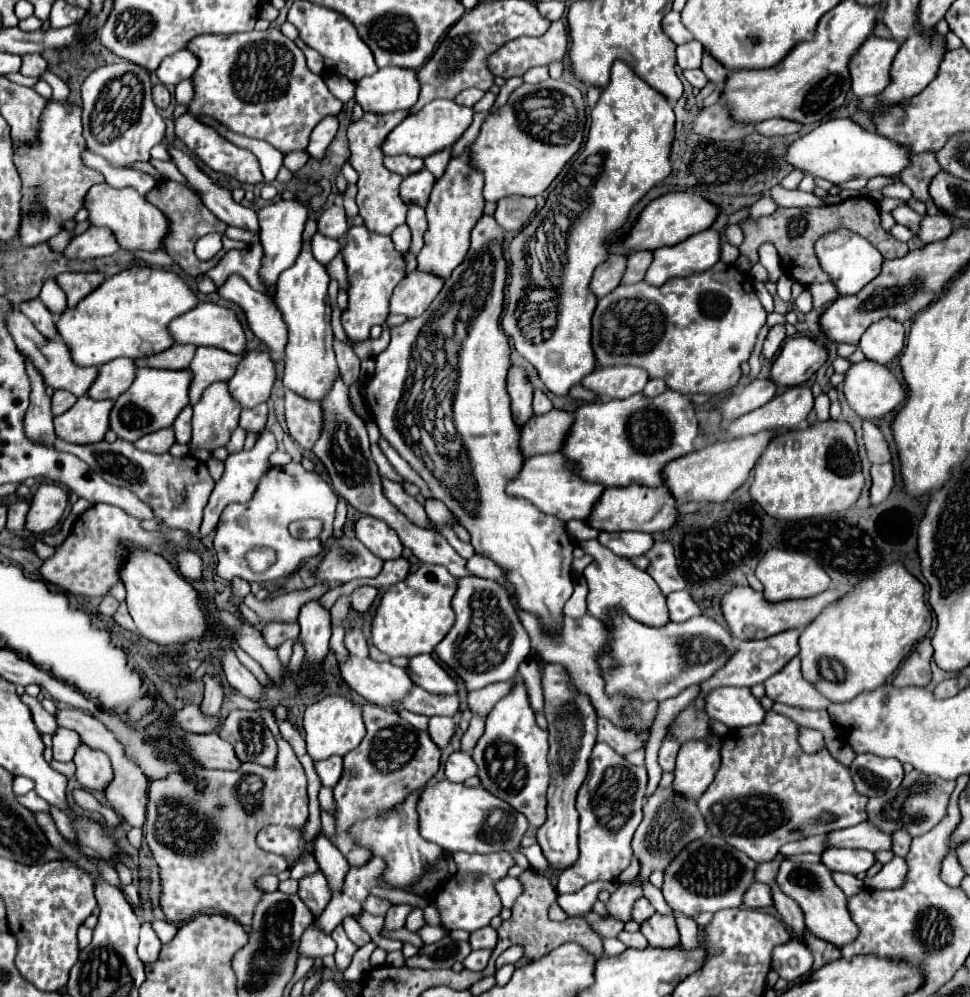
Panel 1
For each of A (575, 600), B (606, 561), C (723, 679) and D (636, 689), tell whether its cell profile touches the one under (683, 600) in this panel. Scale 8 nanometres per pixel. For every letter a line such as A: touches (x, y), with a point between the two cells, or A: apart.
A: apart
B: touches (667, 608)
C: apart
D: touches (686, 619)

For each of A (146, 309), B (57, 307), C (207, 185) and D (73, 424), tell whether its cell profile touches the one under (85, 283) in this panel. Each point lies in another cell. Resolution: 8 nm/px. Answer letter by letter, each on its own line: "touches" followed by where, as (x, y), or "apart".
A: touches (86, 295)
B: touches (62, 290)
C: apart
D: apart

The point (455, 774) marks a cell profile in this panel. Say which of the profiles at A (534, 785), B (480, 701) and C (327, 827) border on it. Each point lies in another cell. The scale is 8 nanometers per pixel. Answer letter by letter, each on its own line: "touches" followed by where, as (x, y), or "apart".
A: touches (474, 762)
B: apart
C: apart

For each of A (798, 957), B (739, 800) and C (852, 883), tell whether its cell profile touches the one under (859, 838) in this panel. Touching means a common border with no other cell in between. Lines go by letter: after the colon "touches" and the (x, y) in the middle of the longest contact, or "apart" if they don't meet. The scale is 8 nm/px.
A: apart
B: touches (847, 827)
C: apart

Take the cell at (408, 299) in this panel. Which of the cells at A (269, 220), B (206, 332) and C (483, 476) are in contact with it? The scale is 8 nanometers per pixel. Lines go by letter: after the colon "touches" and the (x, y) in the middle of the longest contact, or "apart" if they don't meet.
A: apart
B: apart
C: touches (430, 303)

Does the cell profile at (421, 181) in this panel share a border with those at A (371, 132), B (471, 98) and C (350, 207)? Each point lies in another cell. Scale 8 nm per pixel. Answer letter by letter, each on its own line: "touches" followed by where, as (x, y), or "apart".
A: touches (399, 194)
B: apart
C: apart

